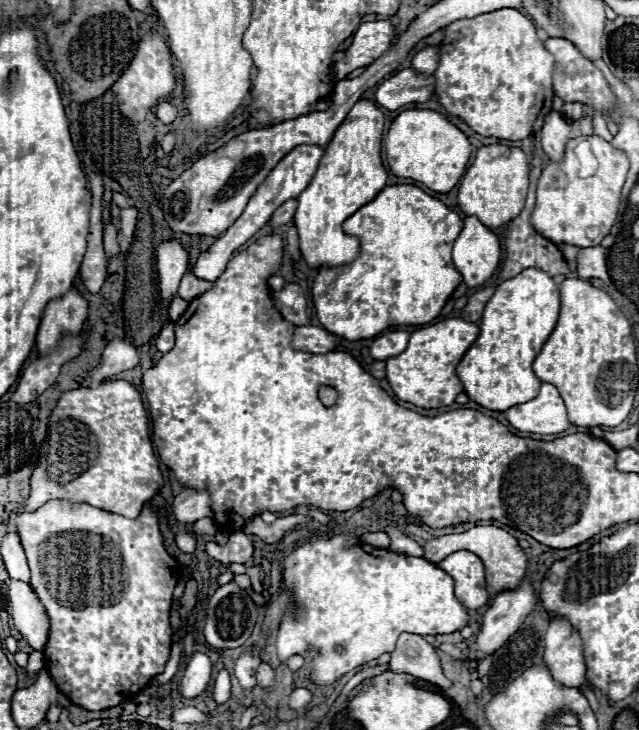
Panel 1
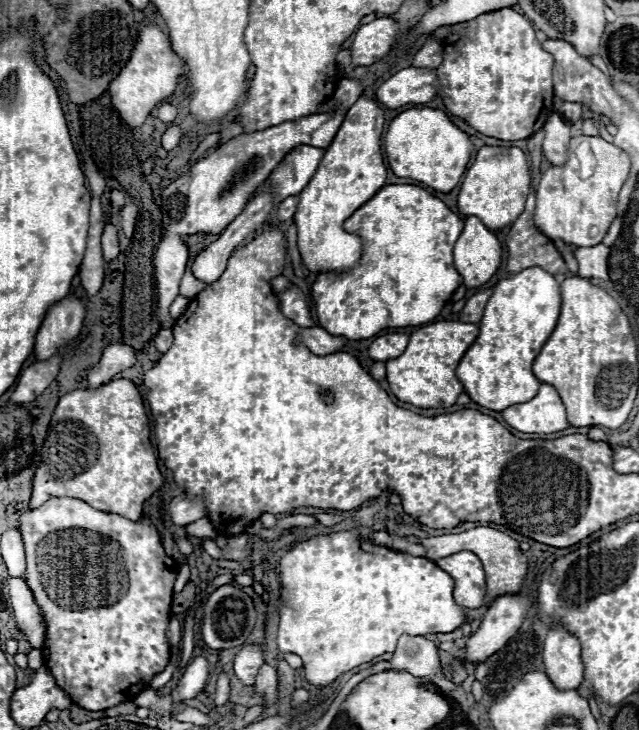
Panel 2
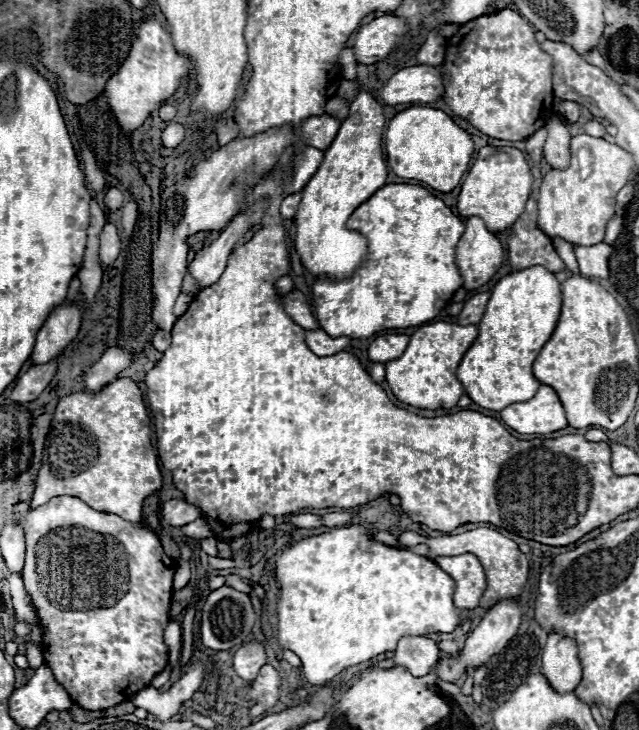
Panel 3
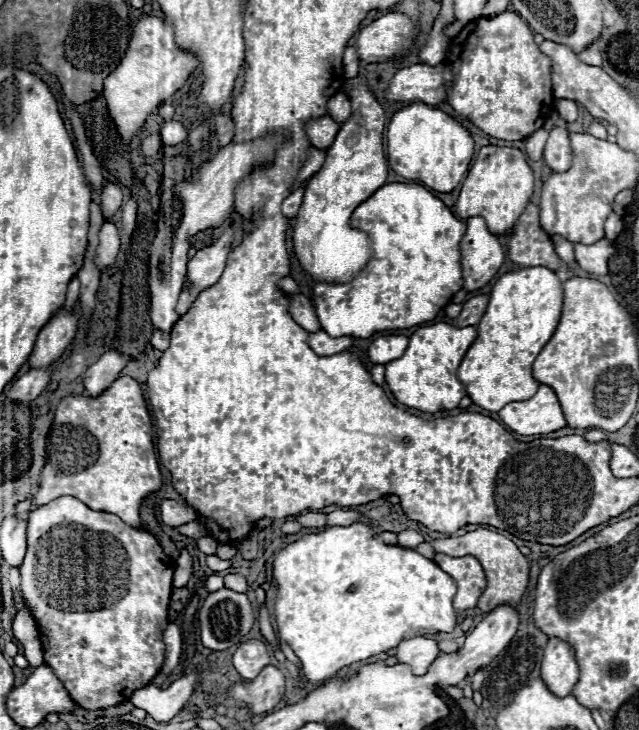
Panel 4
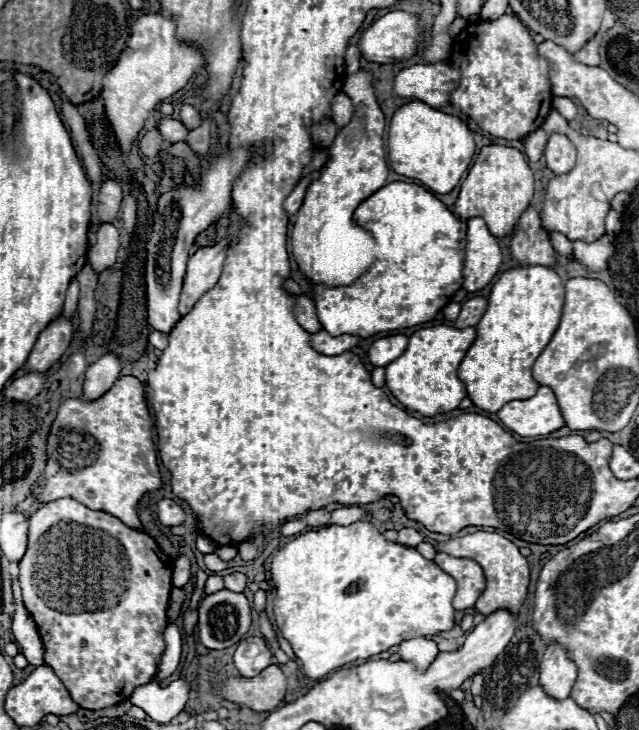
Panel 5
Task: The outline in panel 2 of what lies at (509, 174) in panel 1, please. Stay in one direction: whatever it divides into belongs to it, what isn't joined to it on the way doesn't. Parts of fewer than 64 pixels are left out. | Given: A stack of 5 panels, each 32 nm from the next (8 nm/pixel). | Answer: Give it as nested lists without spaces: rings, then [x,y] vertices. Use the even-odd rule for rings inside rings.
[[[482,146],[474,164],[466,170],[464,182],[458,194],[458,210],[464,216],[476,214],[490,230],[512,224],[524,210],[524,202],[530,190],[530,166],[526,154],[520,148]]]

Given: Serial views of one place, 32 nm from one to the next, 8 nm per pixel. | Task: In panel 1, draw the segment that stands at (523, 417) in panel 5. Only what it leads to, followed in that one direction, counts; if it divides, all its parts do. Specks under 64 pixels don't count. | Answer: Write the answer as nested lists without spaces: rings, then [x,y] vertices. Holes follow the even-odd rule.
[[[542,382],[542,388],[534,400],[516,404],[504,414],[514,428],[532,434],[558,434],[572,426],[568,422],[566,406],[560,398],[560,392],[554,384],[548,382]]]

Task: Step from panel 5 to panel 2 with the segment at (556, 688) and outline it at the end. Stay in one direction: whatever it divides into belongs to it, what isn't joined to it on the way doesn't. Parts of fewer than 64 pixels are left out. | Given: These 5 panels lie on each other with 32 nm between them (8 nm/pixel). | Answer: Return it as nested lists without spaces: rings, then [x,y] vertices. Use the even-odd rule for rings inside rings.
[[[552,624],[544,644],[544,668],[560,690],[578,688],[584,680],[580,640],[566,626]]]

